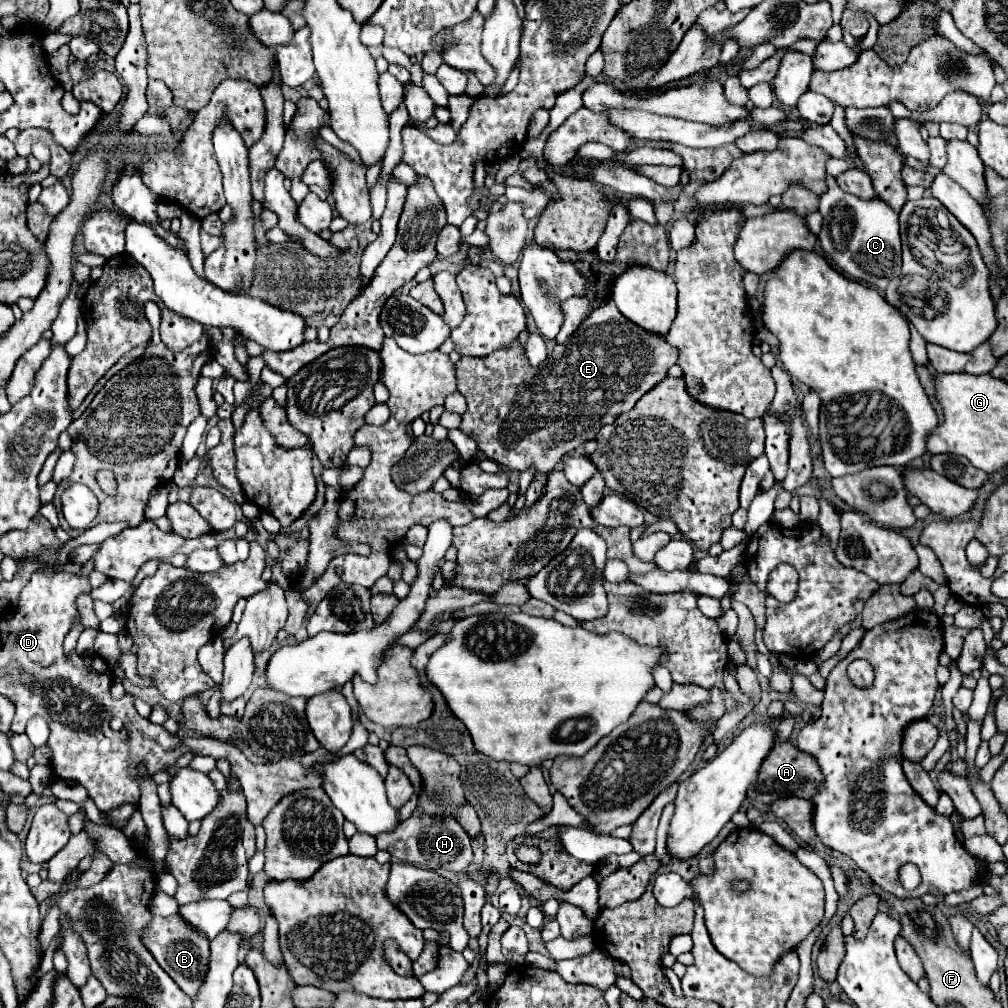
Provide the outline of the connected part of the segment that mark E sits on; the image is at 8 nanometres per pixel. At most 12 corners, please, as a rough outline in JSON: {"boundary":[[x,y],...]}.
{"boundary":[[608,299],[546,361],[456,363],[460,431],[548,473],[630,411],[676,349]]}

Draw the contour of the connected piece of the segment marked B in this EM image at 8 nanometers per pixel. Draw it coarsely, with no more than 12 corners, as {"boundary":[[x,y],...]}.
{"boundary":[[178,915],[152,917],[140,939],[196,997],[210,943]]}

